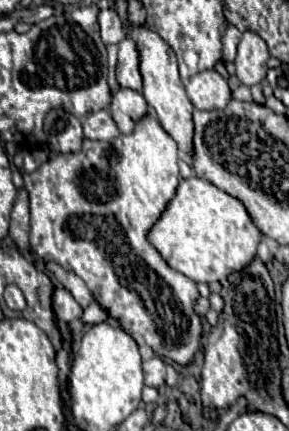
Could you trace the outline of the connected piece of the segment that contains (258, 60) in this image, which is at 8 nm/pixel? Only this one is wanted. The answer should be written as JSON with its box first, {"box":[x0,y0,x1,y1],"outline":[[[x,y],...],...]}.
{"box":[235,31,269,87],"outline":[[[243,31],[235,57],[237,79],[247,87],[261,83],[267,73],[267,59],[269,51],[265,41],[253,31]]]}

